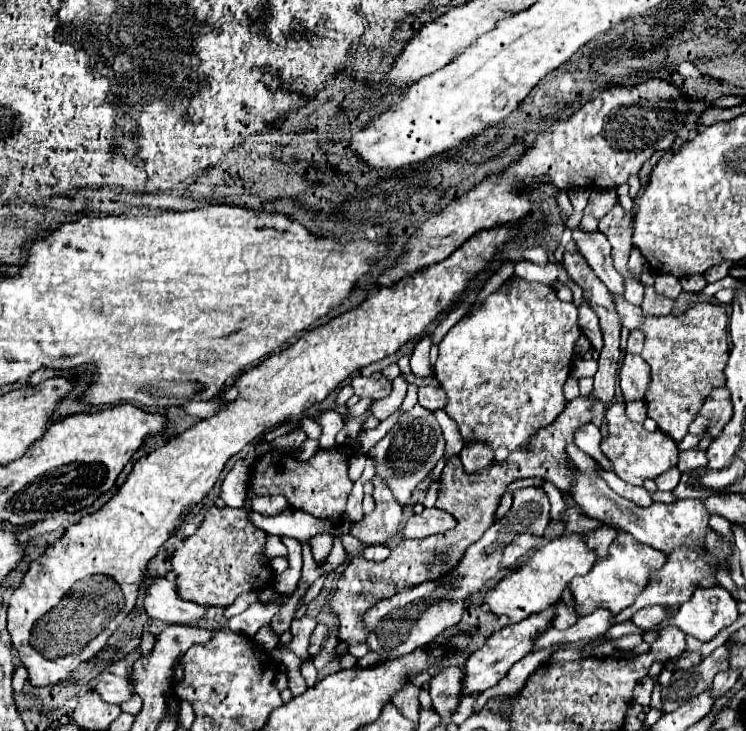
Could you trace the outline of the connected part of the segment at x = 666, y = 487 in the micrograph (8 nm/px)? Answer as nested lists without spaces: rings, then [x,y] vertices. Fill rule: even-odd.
[[[675,466],[671,468],[671,472],[667,471],[659,475],[655,480],[655,484],[660,491],[672,491],[679,483],[681,473]]]

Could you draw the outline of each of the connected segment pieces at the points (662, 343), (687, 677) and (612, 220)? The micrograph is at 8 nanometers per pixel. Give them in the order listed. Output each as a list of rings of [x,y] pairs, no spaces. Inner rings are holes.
[[[613,295],[617,313],[623,327],[641,329],[645,333],[645,347],[641,357],[651,367],[651,385],[645,397],[649,417],[657,421],[659,429],[673,441],[681,441],[687,435],[689,423],[697,417],[707,395],[725,385],[723,367],[729,357],[727,345],[727,311],[721,305],[697,301],[681,315],[665,317],[643,317],[641,307],[625,301],[621,295]]]
[[[723,645],[715,649],[709,657],[703,659],[701,665],[695,665],[691,669],[679,669],[673,673],[671,683],[663,687],[663,711],[675,711],[681,705],[685,705],[689,699],[697,697],[699,693],[707,691],[711,687],[713,677],[717,671],[729,669],[729,647]]]
[[[617,205],[609,215],[605,215],[599,221],[599,231],[609,237],[609,243],[613,247],[615,269],[621,275],[631,277],[631,273],[627,271],[627,263],[625,263],[625,259],[629,257],[629,249],[631,249],[631,213],[625,213],[621,205]]]

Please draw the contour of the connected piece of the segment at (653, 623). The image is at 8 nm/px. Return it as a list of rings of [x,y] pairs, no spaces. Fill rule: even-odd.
[[[653,605],[653,607],[645,607],[639,609],[633,615],[633,623],[641,629],[641,631],[651,631],[655,629],[659,623],[663,623],[669,617],[669,609],[663,605]]]

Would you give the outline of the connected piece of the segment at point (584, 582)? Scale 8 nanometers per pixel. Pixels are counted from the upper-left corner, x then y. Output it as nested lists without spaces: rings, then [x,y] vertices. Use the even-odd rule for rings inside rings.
[[[621,531],[617,539],[609,545],[609,555],[599,563],[595,563],[587,575],[575,577],[575,581],[571,581],[571,593],[577,603],[577,613],[589,615],[599,607],[605,607],[611,613],[619,613],[625,607],[633,605],[639,593],[649,585],[651,573],[663,567],[663,561],[667,561],[667,553],[651,549],[649,545],[643,545],[635,541],[629,533]]]

